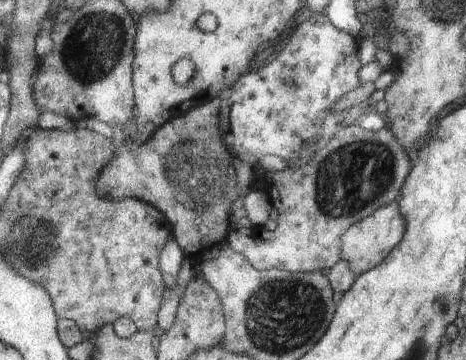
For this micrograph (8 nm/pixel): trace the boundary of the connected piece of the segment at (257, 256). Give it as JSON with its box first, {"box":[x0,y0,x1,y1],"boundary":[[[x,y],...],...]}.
{"box":[226,125,411,273],"boundary":[[[357,125],[345,126],[339,129],[323,148],[317,149],[309,162],[272,173],[268,194],[279,212],[275,230],[267,232],[265,228],[261,228],[261,232],[257,232],[236,226],[227,236],[226,246],[243,253],[260,271],[270,268],[296,273],[329,270],[342,259],[340,236],[352,224],[399,199],[409,170],[411,162],[407,150],[388,126],[378,131],[364,130]]]}

